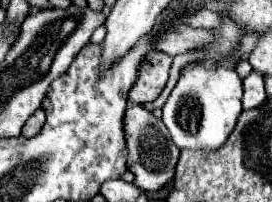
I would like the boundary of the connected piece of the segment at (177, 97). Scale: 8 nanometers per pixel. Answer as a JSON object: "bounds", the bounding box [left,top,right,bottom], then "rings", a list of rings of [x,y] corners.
{"bounds":[163,64,243,152],"rings":[[[187,64],[181,70],[181,78],[173,88],[169,100],[163,106],[163,122],[177,148],[189,148],[195,152],[219,150],[235,128],[241,114],[243,84],[235,70],[205,70],[195,64]]]}

